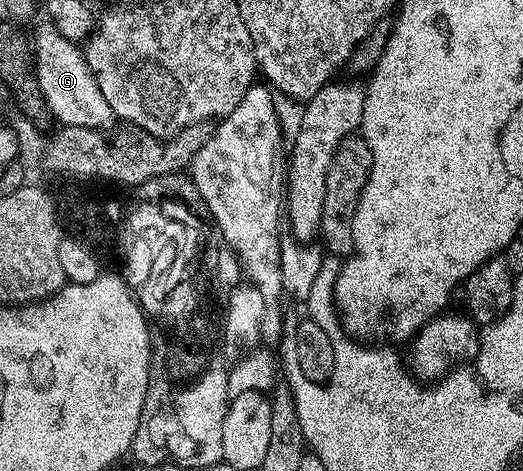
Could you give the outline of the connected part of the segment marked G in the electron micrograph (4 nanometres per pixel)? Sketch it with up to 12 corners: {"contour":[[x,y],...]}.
{"contour":[[45,22],[34,75],[61,125],[114,120],[81,45]]}

